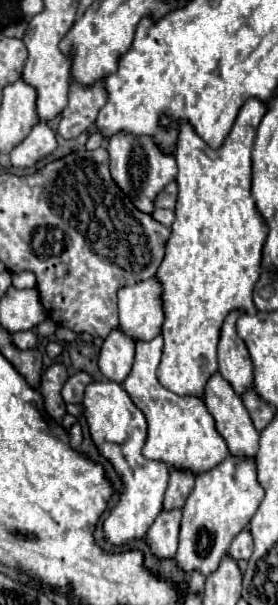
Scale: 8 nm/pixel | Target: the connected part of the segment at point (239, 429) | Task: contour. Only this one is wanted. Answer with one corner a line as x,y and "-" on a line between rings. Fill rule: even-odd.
214,372
204,388
204,402
216,420
218,432
224,436
230,454
256,456
258,430
254,428
250,414
246,412
242,398
230,388
230,382

